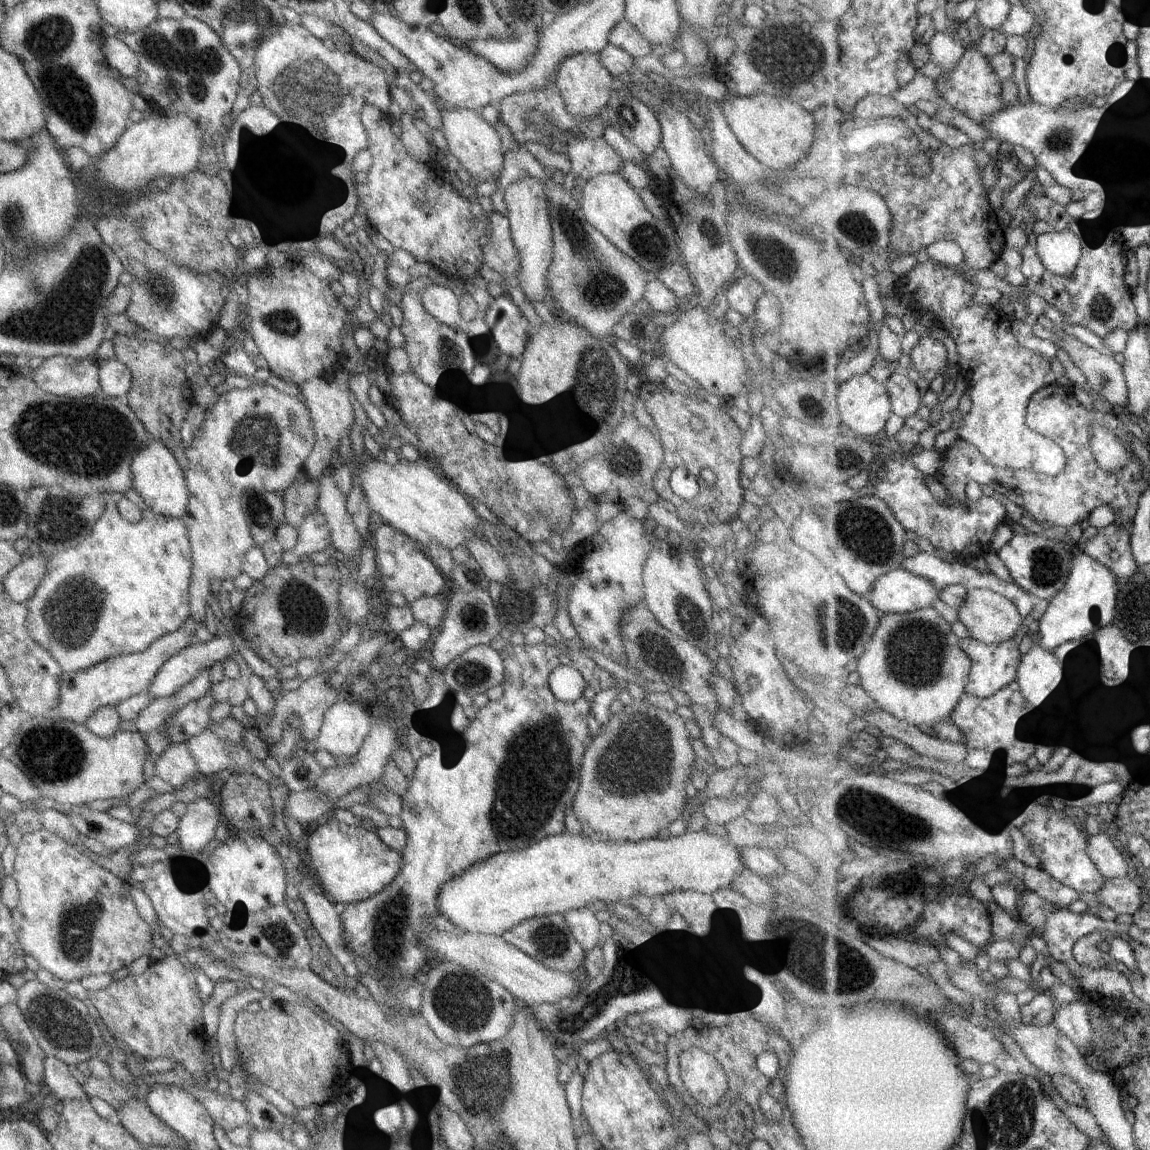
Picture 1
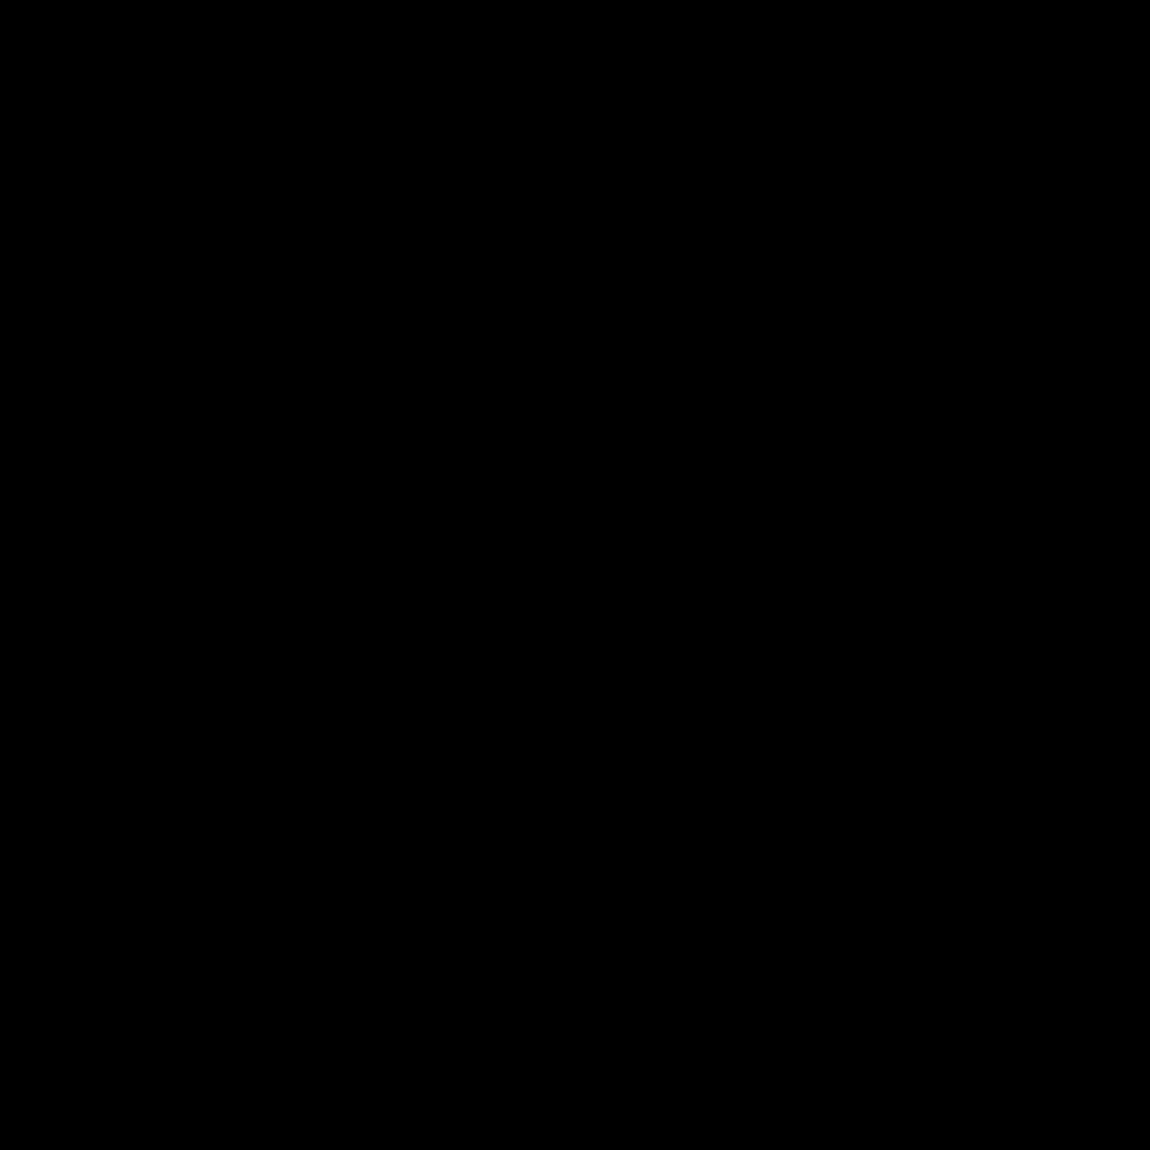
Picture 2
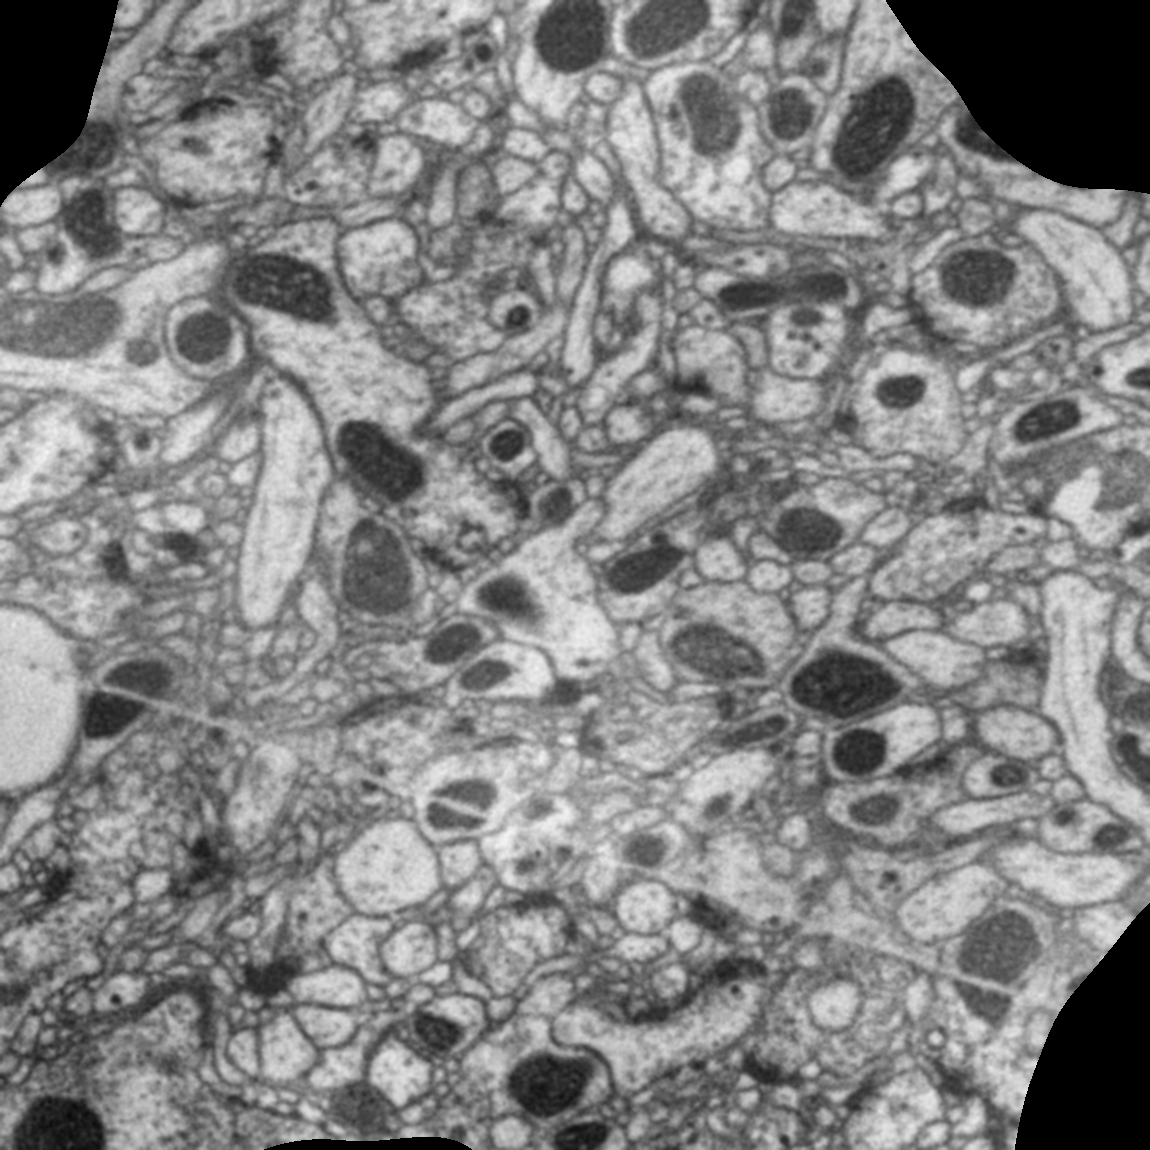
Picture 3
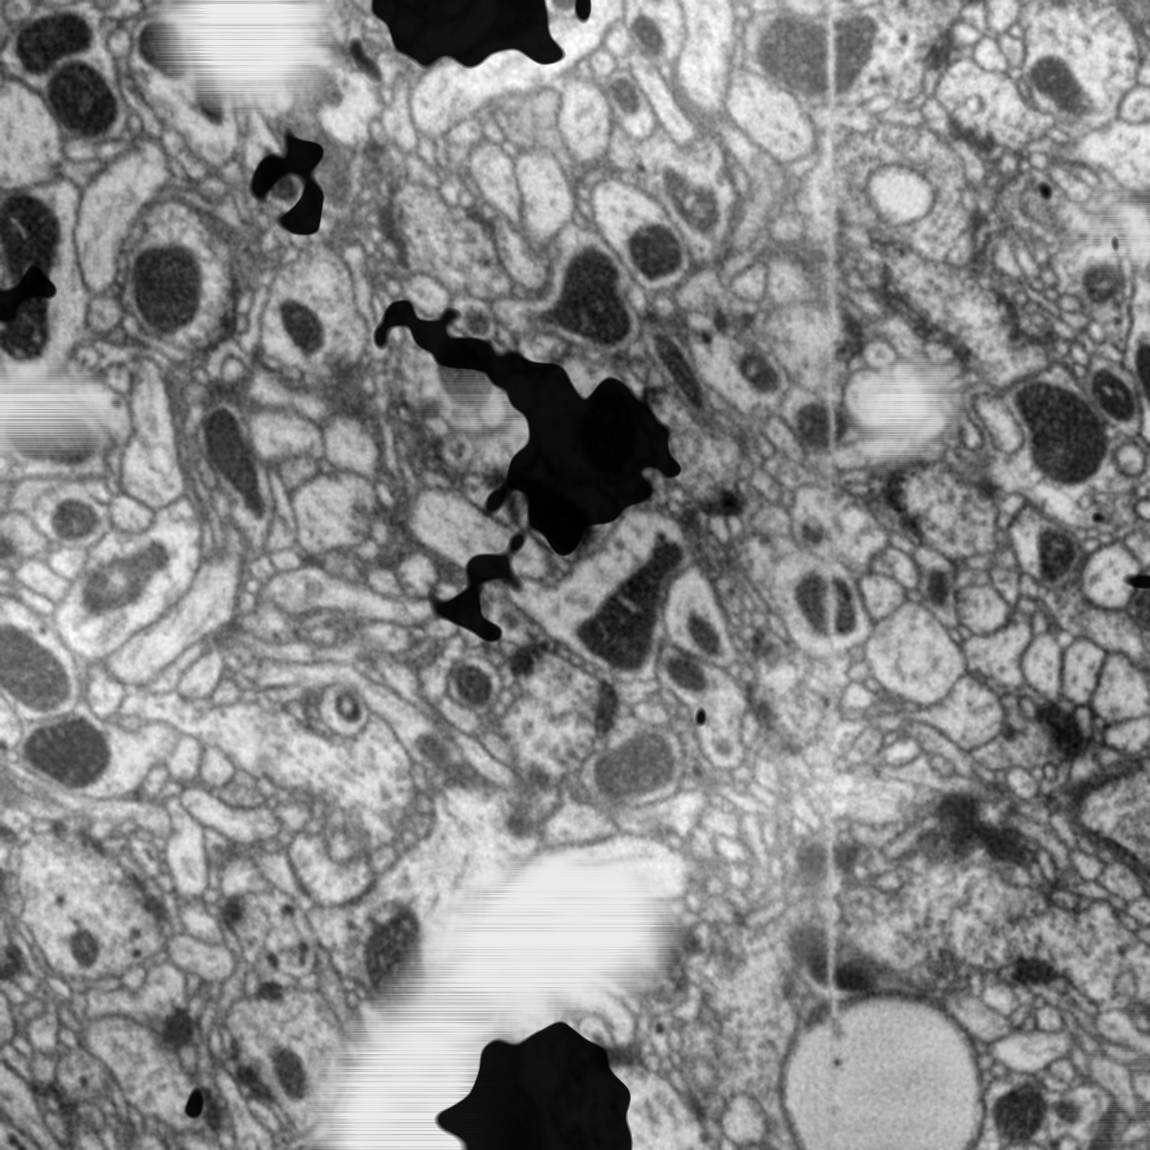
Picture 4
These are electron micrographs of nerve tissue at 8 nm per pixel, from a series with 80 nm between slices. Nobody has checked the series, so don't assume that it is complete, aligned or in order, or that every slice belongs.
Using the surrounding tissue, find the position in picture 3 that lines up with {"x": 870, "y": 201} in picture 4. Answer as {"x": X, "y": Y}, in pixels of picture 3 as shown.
{"x": 835, "y": 974}

